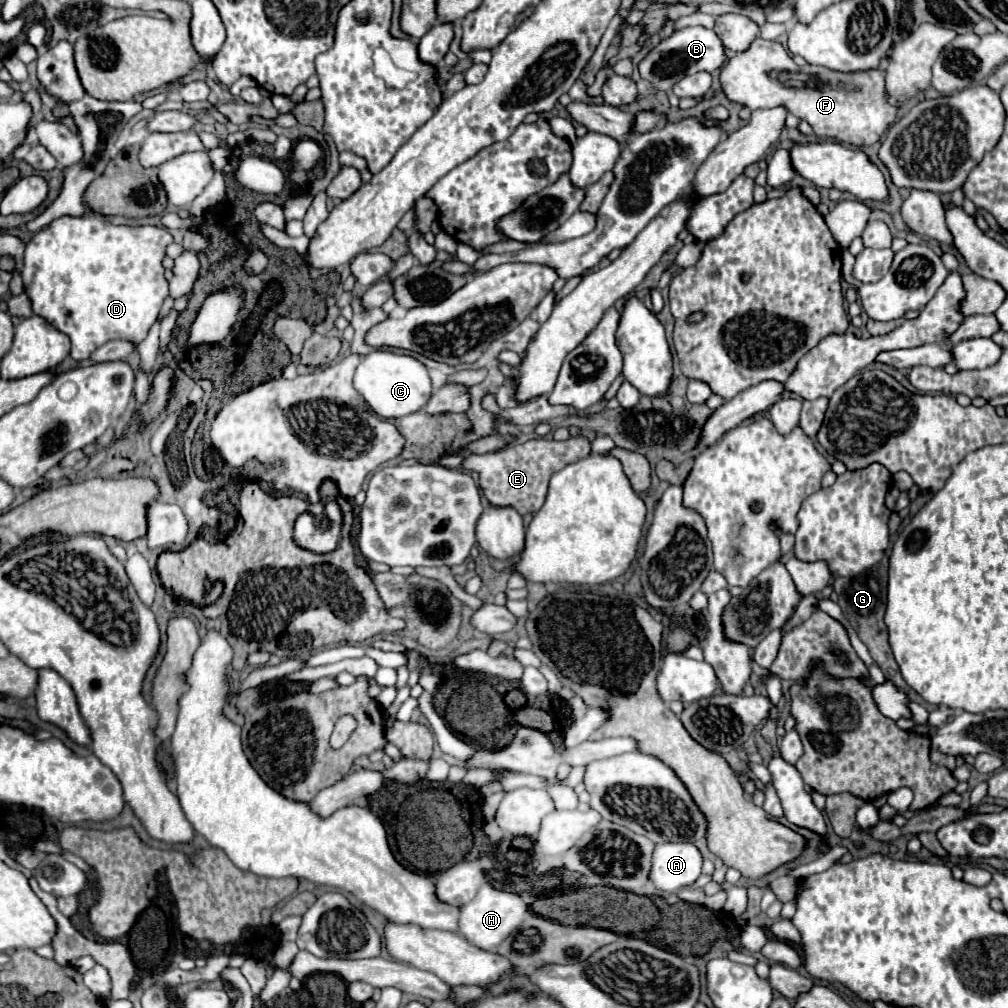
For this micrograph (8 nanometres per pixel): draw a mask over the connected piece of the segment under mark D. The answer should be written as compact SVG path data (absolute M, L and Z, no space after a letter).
M86 206L84 216L60 216L44 230L38 230L26 244L22 268L24 292L32 302L34 314L46 318L70 338L70 356L78 362L88 360L96 348L110 340L130 340L138 346L156 322L162 302L168 296L162 260L170 242L172 236L164 226L116 226Z

